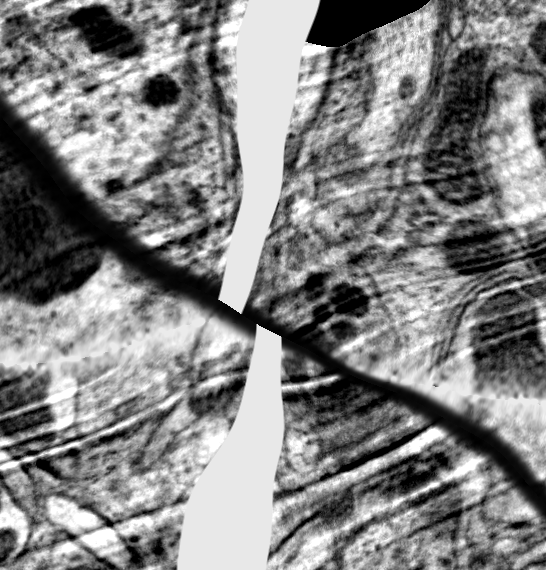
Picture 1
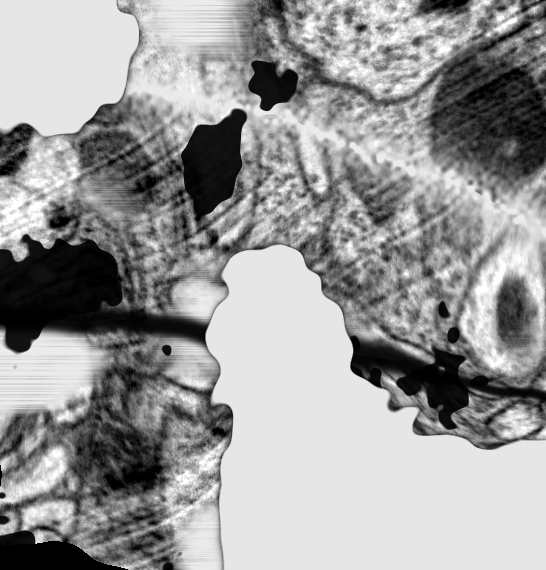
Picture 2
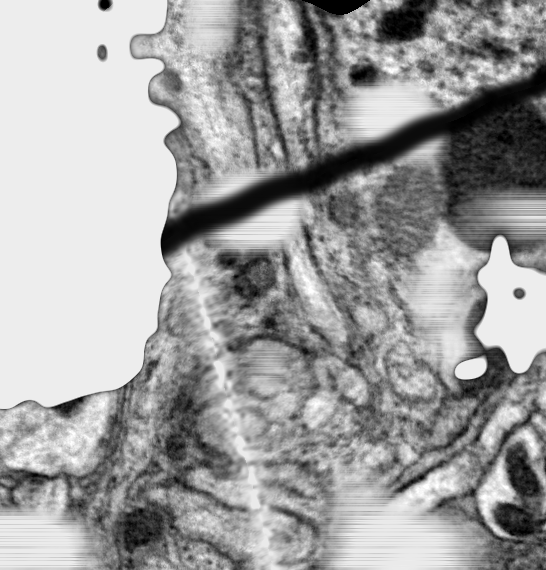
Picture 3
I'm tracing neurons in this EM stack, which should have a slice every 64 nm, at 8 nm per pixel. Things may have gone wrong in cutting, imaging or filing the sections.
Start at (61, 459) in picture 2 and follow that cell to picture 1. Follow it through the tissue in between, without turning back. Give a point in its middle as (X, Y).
(513, 501)

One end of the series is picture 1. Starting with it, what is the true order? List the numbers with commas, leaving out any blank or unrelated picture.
1, 3, 2

